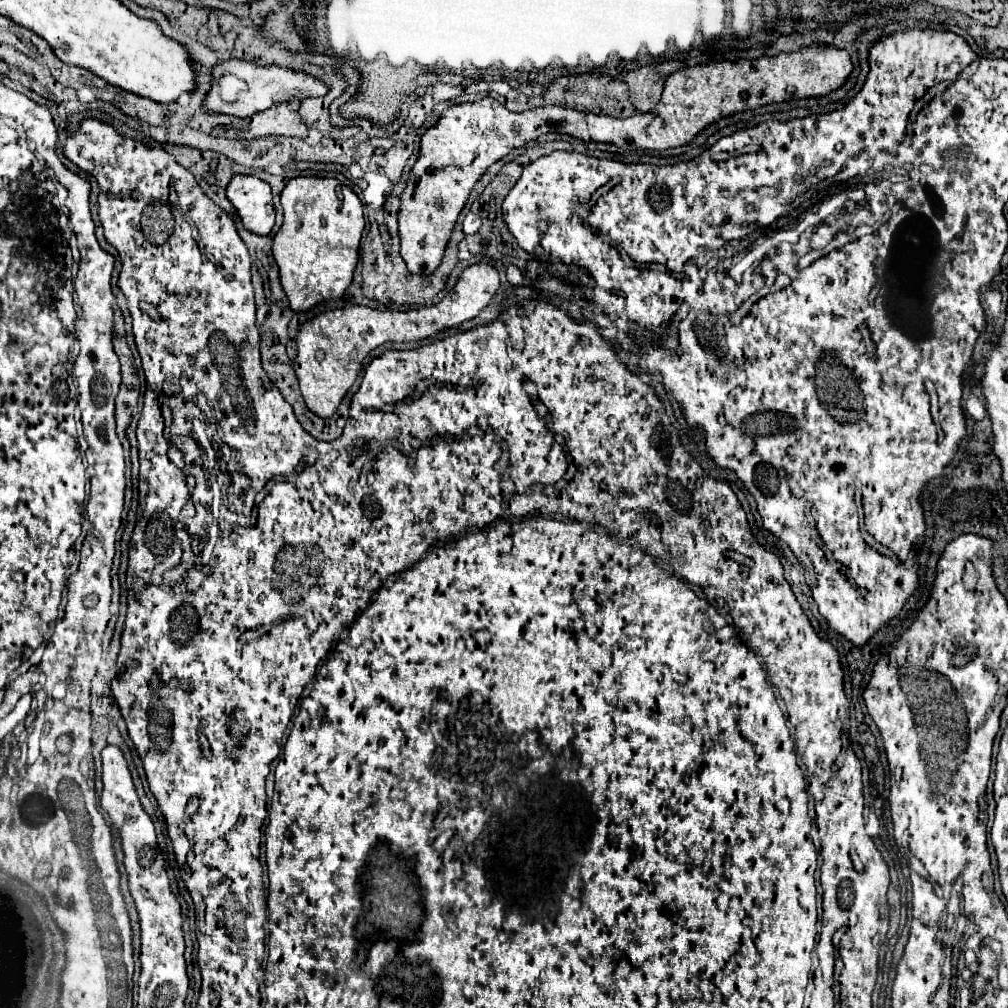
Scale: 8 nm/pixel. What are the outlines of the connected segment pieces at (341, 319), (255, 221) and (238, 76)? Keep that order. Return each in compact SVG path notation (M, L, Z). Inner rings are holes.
M477 262L467 266L459 274L455 288L449 290L441 302L425 308L381 312L369 306L345 304L337 310L319 312L315 318L299 326L295 338L297 356L293 360L293 368L307 408L321 418L329 418L355 382L361 370L361 362L369 356L371 350L379 348L385 342L417 342L445 328L459 326L461 322L475 318L485 306L489 306L497 288L499 274L495 266L487 262Z
M235 174L227 184L227 198L247 230L267 236L275 224L271 186L257 176Z
M227 60L213 68L213 88L207 94L205 110L211 110L213 114L231 114L239 118L253 116L255 112L263 112L275 104L289 102L289 100L303 100L309 96L323 96L329 88L323 80L303 72L303 70L291 70L283 66L255 66L247 60Z

